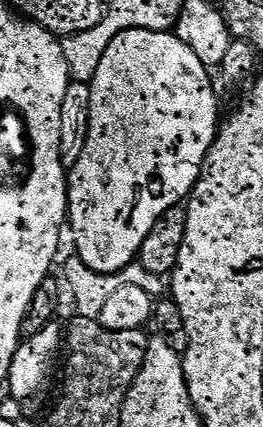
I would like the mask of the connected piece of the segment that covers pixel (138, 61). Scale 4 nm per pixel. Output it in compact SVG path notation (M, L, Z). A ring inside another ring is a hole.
M130 30L124 31L120 35L113 38L113 42L106 48L102 56L101 63L98 64L97 71L90 83L92 91L88 94L88 135L84 138L84 147L80 150L80 155L76 158L76 163L70 166L70 173L67 175L68 183L68 208L66 211L67 225L72 225L72 242L76 245L74 250L75 257L81 261L94 273L119 275L124 272L128 265L137 261L142 244L146 240L146 236L150 236L150 232L154 228L154 224L167 212L173 208L179 207L181 203L187 199L192 193L192 189L196 187L196 181L199 178L199 171L194 168L194 112L210 112L214 106L211 91L205 92L201 88L198 77L204 78L208 75L209 69L197 59L193 62L193 66L188 67L188 53L190 48L182 44L175 33L160 33L158 31L146 30ZM123 94L134 94L134 110L128 108L126 100L128 96Z

